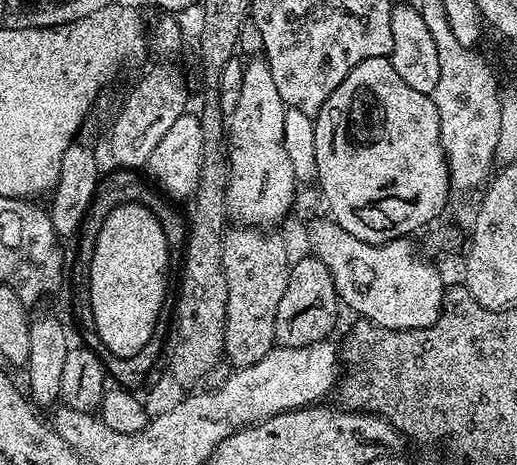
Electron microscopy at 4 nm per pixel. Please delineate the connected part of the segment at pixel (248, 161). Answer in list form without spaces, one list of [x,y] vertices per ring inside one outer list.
[[[263,58],[247,61],[242,74],[242,91],[238,94],[238,106],[226,120],[226,151],[228,154],[228,189],[226,202],[228,215],[233,221],[244,226],[276,226],[287,212],[293,211],[298,191],[298,181],[294,174],[294,166],[290,166],[290,157],[286,154],[286,146],[282,136],[282,120],[285,105],[278,94],[278,86],[274,86],[274,78],[270,75],[268,61]]]

